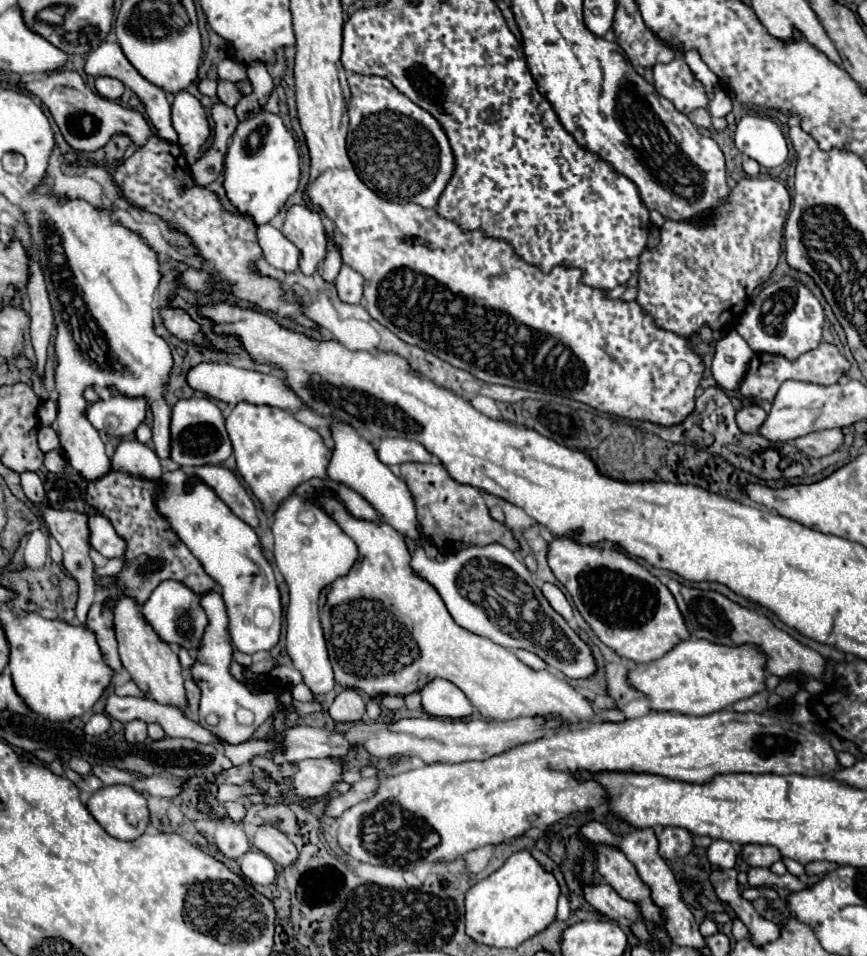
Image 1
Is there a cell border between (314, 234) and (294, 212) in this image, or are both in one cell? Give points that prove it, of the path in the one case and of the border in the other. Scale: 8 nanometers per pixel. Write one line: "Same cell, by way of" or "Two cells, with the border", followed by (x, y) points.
Same cell, by way of (307, 222)

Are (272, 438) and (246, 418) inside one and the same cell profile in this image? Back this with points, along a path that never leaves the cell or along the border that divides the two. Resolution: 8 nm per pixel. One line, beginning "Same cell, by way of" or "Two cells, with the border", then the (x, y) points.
Same cell, by way of (248, 434)

